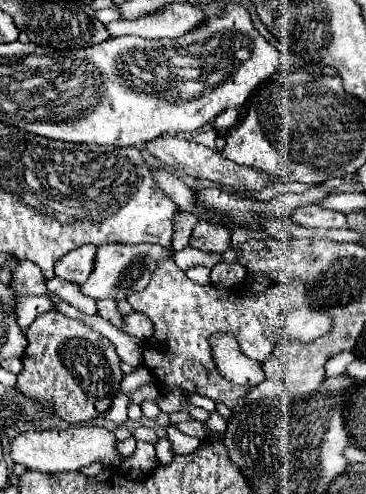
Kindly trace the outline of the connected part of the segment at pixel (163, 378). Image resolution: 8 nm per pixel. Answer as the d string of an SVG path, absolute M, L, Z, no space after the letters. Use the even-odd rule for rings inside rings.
M173 257L161 259L149 285L143 291L129 295L127 301L137 313L147 315L155 325L153 337L145 341L143 363L153 371L157 383L163 387L181 387L187 393L207 395L213 401L223 401L227 407L235 407L235 403L245 397L249 389L237 387L219 375L209 351L209 337L213 333L235 333L241 351L247 357L263 363L279 339L275 335L277 325L283 327L285 337L293 341L315 341L317 337L331 331L331 317L311 309L305 303L305 285L301 281L295 281L287 289L275 285L257 297L245 297L237 287L223 289L193 283L175 265Z

